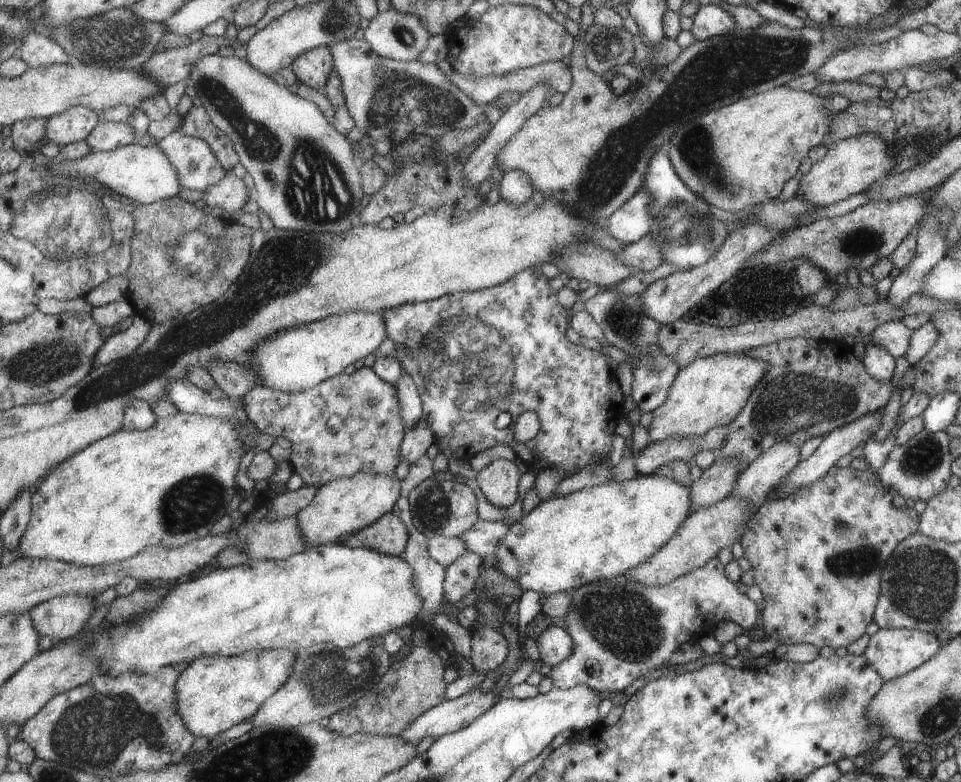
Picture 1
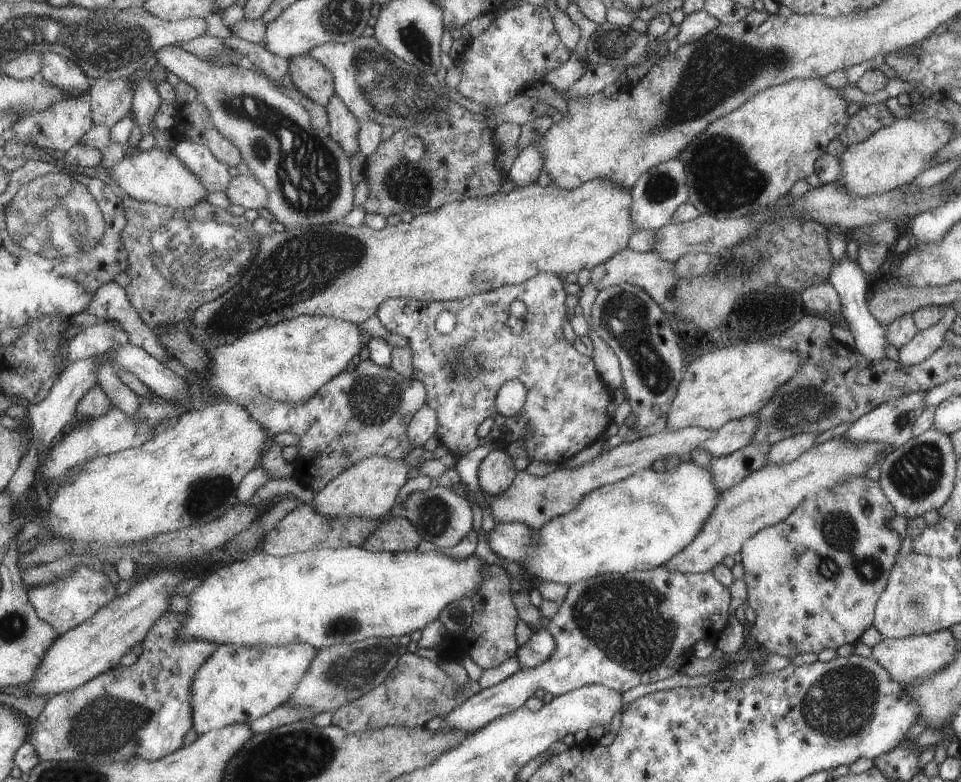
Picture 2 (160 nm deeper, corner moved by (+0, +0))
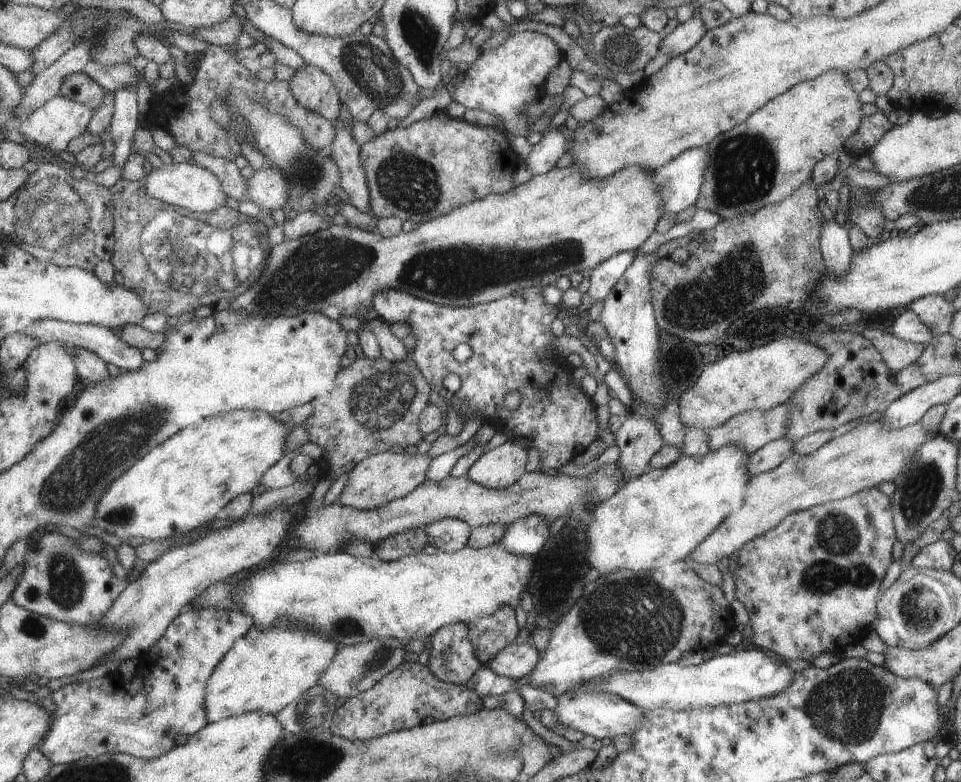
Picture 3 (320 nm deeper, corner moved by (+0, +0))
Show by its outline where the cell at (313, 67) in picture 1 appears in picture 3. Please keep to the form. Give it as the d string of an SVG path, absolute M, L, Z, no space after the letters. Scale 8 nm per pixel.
M305 64L294 69L288 83L299 105L335 122L341 101L334 81L323 69Z

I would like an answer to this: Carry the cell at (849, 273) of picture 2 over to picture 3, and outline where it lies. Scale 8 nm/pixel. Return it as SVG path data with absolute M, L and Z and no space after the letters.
M833 219L824 221L819 240L827 275L840 277L846 274L853 252L848 241L847 225L835 223Z

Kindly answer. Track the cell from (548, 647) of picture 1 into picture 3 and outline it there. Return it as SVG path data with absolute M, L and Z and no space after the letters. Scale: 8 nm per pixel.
M513 642L483 666L491 670L494 675L511 680L521 680L534 670L534 664L537 663L540 656L541 650L536 649L531 642L521 645Z

